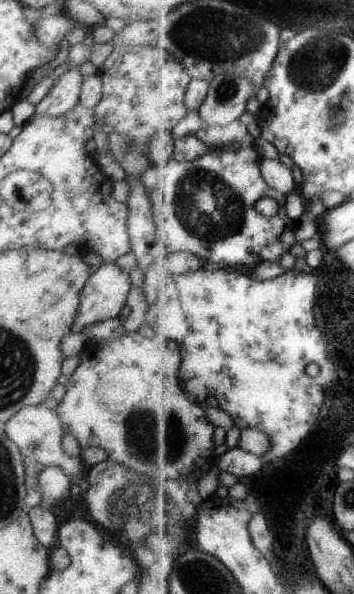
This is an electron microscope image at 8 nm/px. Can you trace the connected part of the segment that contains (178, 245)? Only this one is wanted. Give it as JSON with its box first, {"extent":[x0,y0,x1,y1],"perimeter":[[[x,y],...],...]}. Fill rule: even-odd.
{"extent":[147,120,302,268],"perimeter":[[[237,120],[228,126],[203,125],[196,133],[202,140],[215,146],[210,154],[194,162],[172,161],[154,165],[154,172],[160,172],[160,182],[154,182],[154,188],[147,190],[152,205],[152,220],[156,240],[161,248],[170,245],[172,254],[182,251],[192,252],[206,262],[216,262],[226,266],[242,266],[242,268],[262,268],[262,264],[278,264],[278,260],[290,252],[294,244],[302,244],[302,236],[298,236],[298,228],[302,224],[296,222],[287,211],[289,195],[272,188],[263,175],[263,158],[256,149],[256,137],[250,132],[249,126]],[[240,142],[240,149],[230,150],[226,147]],[[266,196],[274,198],[279,204],[275,216],[263,216],[256,210],[258,200]]]}

